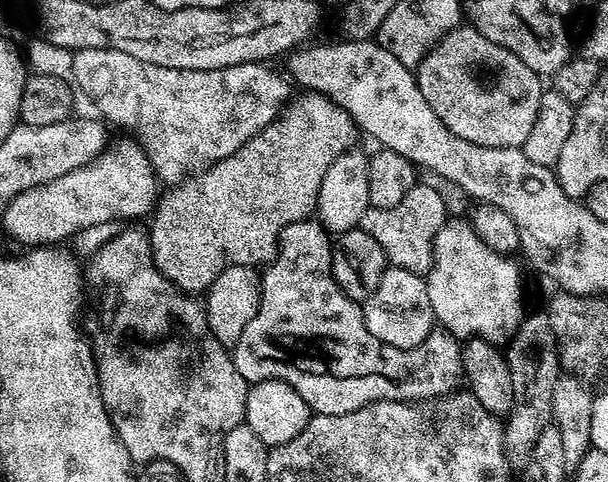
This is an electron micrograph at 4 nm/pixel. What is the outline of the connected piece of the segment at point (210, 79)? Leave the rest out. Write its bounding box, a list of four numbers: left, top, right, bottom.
[70,49,292,187]

